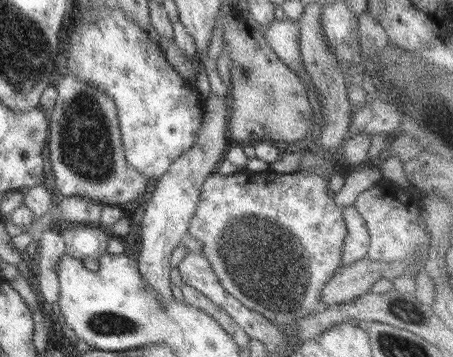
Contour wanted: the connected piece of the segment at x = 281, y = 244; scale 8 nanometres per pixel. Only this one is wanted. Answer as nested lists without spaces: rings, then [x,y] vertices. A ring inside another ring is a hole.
[[[327,160],[327,167],[319,168],[315,172],[297,170],[291,174],[279,174],[268,169],[265,172],[239,172],[232,175],[213,173],[203,183],[200,204],[193,215],[192,222],[189,224],[187,236],[203,243],[201,253],[207,257],[221,286],[246,308],[265,316],[273,325],[292,324],[304,319],[309,314],[326,310],[327,307],[319,301],[322,289],[343,262],[343,242],[345,236],[347,236],[347,227],[345,226],[345,219],[343,219],[342,207],[337,206],[333,198],[327,194],[327,188],[330,186],[329,178],[331,178],[331,174],[335,173],[333,161]]]

